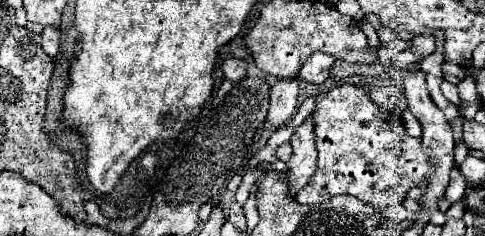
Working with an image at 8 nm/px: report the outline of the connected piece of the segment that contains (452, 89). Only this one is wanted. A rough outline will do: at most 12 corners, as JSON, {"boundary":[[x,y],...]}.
{"boundary":[[442,82],[442,94],[454,102],[462,104],[458,86],[452,82]]}

